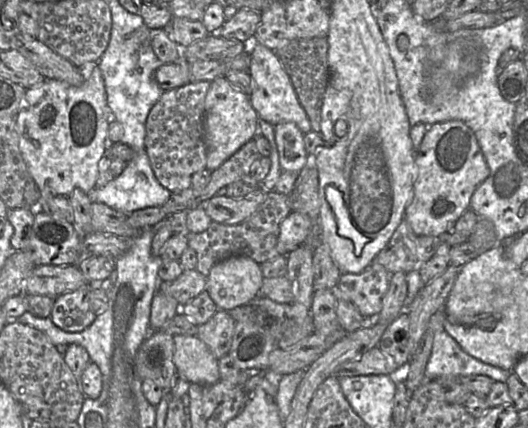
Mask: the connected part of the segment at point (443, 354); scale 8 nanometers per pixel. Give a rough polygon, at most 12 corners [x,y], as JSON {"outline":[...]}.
{"outline":[[445,329],[434,335],[426,379],[511,372],[469,355]]}

